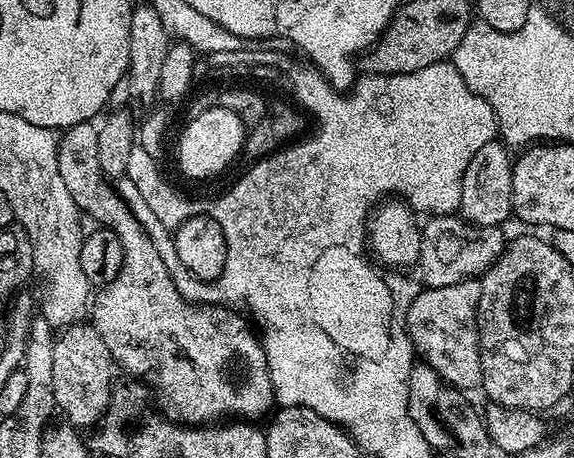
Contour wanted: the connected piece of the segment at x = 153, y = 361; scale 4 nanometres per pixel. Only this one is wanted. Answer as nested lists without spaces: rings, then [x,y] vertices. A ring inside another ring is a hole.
[[[93,122],[81,123],[80,125],[72,125],[65,128],[61,132],[58,141],[58,168],[60,169],[60,177],[64,180],[64,186],[67,187],[68,193],[72,193],[72,201],[76,201],[79,212],[85,218],[87,215],[88,218],[95,219],[98,222],[95,224],[101,225],[105,230],[116,233],[116,237],[120,237],[120,245],[124,249],[124,261],[120,265],[120,273],[116,277],[116,281],[112,281],[107,287],[101,288],[92,299],[92,315],[94,311],[92,322],[96,333],[100,333],[100,338],[104,340],[104,345],[108,345],[108,353],[111,359],[114,360],[121,370],[123,367],[130,374],[127,376],[133,377],[135,380],[145,384],[156,396],[156,403],[158,399],[159,405],[157,404],[157,406],[160,408],[161,414],[165,415],[167,419],[174,420],[176,423],[183,425],[214,425],[219,421],[258,421],[261,415],[267,414],[266,416],[269,416],[272,408],[275,406],[274,386],[272,385],[270,370],[268,369],[266,350],[263,349],[261,338],[256,334],[255,328],[248,322],[247,316],[239,313],[237,310],[225,305],[190,303],[180,294],[178,287],[173,284],[168,268],[164,265],[163,258],[157,252],[156,246],[152,245],[152,240],[148,237],[148,233],[145,232],[140,225],[140,221],[133,215],[130,204],[126,202],[123,196],[118,194],[115,184],[107,179],[104,169],[100,169],[99,142],[98,127]]]

